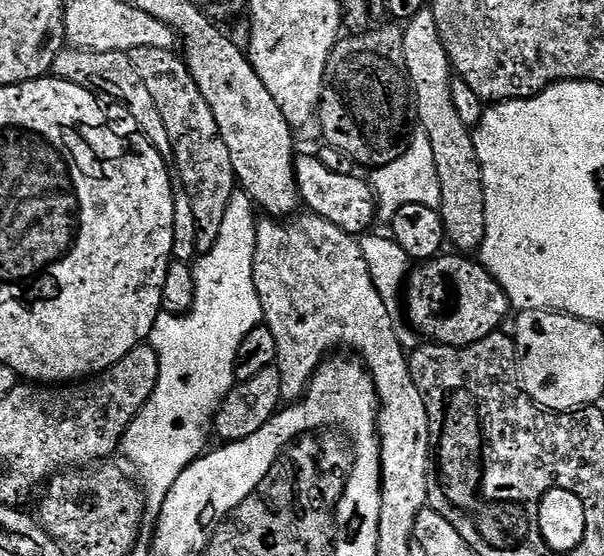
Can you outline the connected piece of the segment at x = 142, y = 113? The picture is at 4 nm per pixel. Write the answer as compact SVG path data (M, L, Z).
M66 46L56 58L52 72L57 79L64 82L72 82L76 86L89 88L95 94L101 94L103 97L111 96L112 99L119 100L130 111L131 118L138 123L139 130L146 135L145 139L150 145L163 154L170 152L170 139L168 129L164 126L164 118L160 118L160 110L156 110L152 93L148 91L148 86L144 86L144 78L136 74L136 66L132 66L127 53L89 52Z

